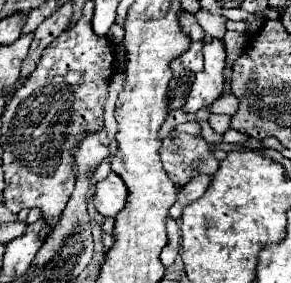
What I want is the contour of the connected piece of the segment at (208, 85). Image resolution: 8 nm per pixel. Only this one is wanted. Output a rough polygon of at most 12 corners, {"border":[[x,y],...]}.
{"border":[[205,43],[205,69],[185,99],[185,113],[209,107],[223,93],[225,47]]}

